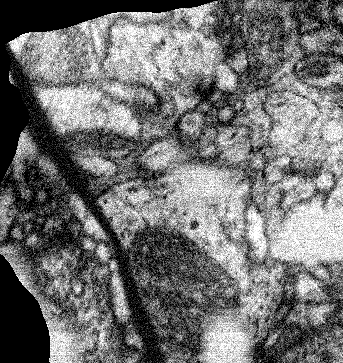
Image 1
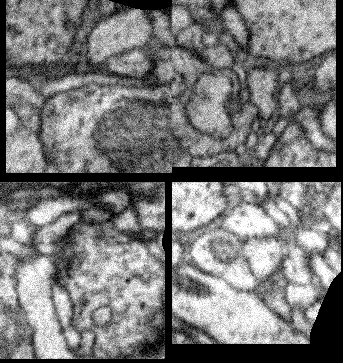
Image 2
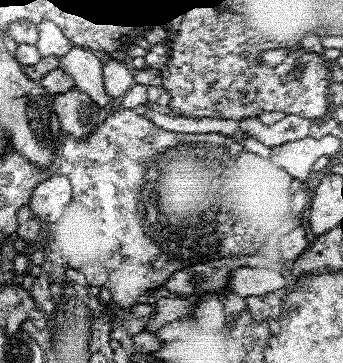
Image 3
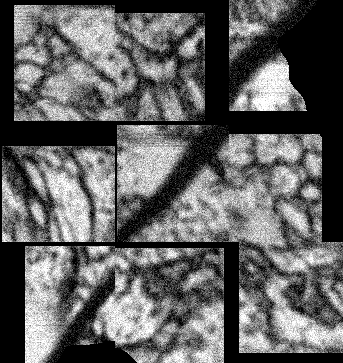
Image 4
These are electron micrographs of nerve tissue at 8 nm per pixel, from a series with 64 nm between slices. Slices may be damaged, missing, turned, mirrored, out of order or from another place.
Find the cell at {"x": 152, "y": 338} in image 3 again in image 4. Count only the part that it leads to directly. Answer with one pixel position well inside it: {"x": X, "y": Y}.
{"x": 273, "y": 139}

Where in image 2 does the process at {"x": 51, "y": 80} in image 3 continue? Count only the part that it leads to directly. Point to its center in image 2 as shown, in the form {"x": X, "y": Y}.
{"x": 263, "y": 253}

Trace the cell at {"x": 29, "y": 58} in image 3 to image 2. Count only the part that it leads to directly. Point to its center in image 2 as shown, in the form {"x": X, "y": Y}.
{"x": 301, "y": 297}

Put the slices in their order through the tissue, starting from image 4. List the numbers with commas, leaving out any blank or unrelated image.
4, 2, 1, 3

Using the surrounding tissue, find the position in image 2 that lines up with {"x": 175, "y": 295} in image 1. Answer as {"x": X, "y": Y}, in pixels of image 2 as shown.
{"x": 159, "y": 142}

